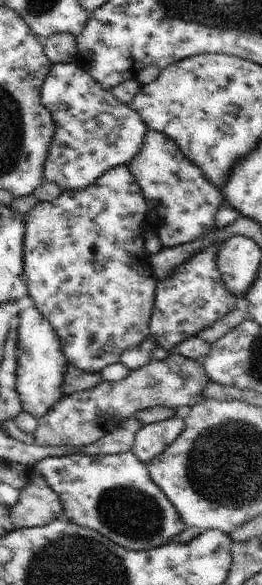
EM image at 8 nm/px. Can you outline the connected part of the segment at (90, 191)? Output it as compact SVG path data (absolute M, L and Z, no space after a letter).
M127 164L116 165L113 169L106 171L91 185L78 190L63 190L63 193L49 201L40 201L31 211L24 215L26 221L26 236L24 237L24 278L26 280L28 295L35 302L36 308L41 315L49 321L53 329L61 338L61 345L69 364L89 373L97 373L108 365L120 361L120 355L124 351L137 348L143 340L149 336L149 320L155 301L156 277L154 269L151 268L150 253L144 246L145 241L145 219L146 203L142 189L137 180L129 171Z

